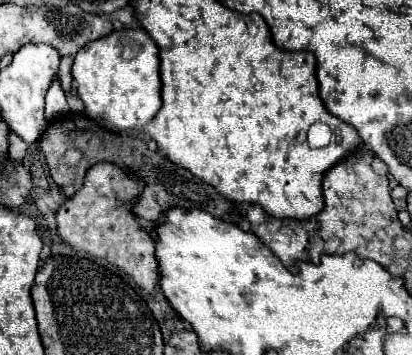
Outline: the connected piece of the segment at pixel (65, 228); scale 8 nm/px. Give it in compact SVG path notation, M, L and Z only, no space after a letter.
M110 163L92 165L84 177L84 185L58 209L56 223L58 237L64 243L78 251L106 259L120 273L132 277L142 291L154 293L158 283L154 241L144 229L140 229L130 205L130 199L140 195L140 187L142 185L134 177L128 177Z

